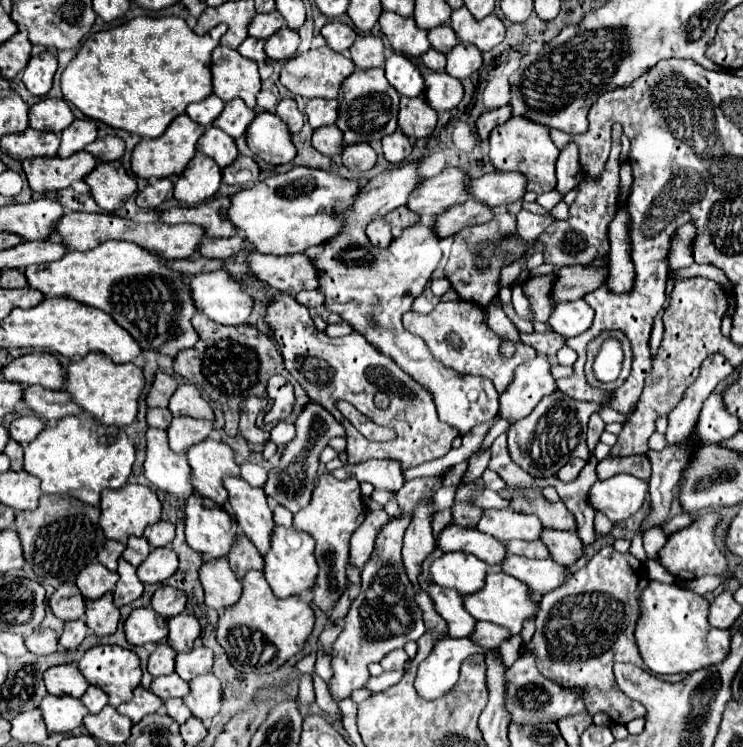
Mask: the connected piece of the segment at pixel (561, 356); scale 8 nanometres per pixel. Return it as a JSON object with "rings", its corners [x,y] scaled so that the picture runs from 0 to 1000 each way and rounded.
{"rings":[[[758,463],[752,471],[750,471],[750,485],[755,490],[771,490],[777,482],[777,474],[766,466],[766,463]]]}

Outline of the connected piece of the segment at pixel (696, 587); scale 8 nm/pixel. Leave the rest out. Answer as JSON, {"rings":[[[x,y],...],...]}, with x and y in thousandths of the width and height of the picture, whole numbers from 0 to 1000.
{"rings":[[[946,771],[946,774],[938,774],[938,776],[927,776],[925,784],[927,790],[938,793],[938,795],[952,795],[952,793],[960,793],[965,784],[973,782],[973,774],[970,771]]]}

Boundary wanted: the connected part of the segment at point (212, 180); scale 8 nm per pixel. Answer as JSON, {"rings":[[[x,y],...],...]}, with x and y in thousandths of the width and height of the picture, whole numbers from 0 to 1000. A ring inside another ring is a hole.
{"rings":[[[265,203],[236,244],[236,265],[252,276],[268,276],[287,265],[297,249],[297,225],[281,209]]]}

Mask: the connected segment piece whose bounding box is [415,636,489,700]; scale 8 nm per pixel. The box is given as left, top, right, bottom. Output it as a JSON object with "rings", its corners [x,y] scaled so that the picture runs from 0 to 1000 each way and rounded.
{"rings":[[[596,854],[588,859],[580,878],[572,884],[572,889],[564,892],[561,900],[561,929],[572,937],[588,937],[599,932],[615,913],[618,892],[620,886],[634,876],[650,876],[655,878],[658,870],[647,867],[637,857],[612,857],[612,854]]]}

